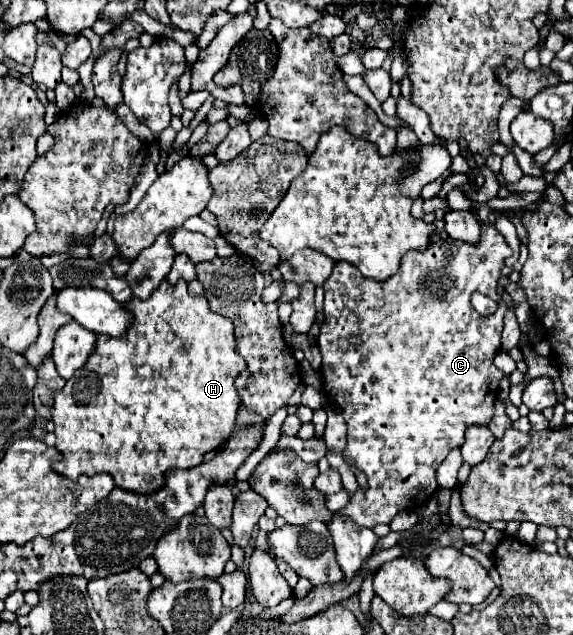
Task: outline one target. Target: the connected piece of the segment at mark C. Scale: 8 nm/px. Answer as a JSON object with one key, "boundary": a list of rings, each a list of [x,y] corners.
{"boundary":[[[482,223],[480,227],[482,227],[482,237],[476,245],[470,245],[464,241],[454,241],[454,239],[440,239],[440,241],[430,241],[430,245],[424,251],[408,251],[400,261],[398,273],[388,277],[384,283],[374,283],[360,275],[352,275],[354,267],[346,261],[336,263],[332,275],[324,283],[324,321],[320,325],[320,335],[318,335],[320,337],[320,353],[322,353],[322,387],[324,387],[324,393],[328,395],[328,399],[334,405],[338,405],[338,409],[342,411],[344,421],[348,425],[348,433],[346,433],[348,445],[346,445],[344,453],[346,453],[346,457],[356,461],[358,469],[362,469],[366,473],[368,485],[370,485],[368,491],[356,491],[356,495],[350,497],[350,503],[340,513],[352,517],[362,527],[372,529],[378,523],[390,523],[392,517],[400,511],[418,511],[436,493],[436,489],[438,489],[436,471],[454,447],[462,447],[466,429],[472,425],[484,427],[494,417],[494,401],[498,397],[498,389],[500,389],[500,381],[504,379],[504,373],[494,367],[492,359],[500,351],[500,345],[502,345],[500,339],[502,339],[506,307],[500,305],[498,307],[500,311],[496,311],[490,317],[484,317],[484,315],[478,315],[476,309],[472,307],[470,295],[474,291],[480,291],[482,295],[488,295],[500,303],[500,295],[496,293],[500,269],[504,267],[504,259],[512,255],[512,249],[508,247],[504,235],[494,225]]]}

